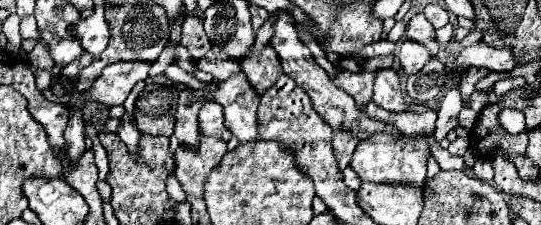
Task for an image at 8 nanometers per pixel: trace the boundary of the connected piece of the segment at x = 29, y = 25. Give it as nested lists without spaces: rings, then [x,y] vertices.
[[[29,16],[21,20],[20,34],[23,39],[38,39],[39,33],[34,16]]]

